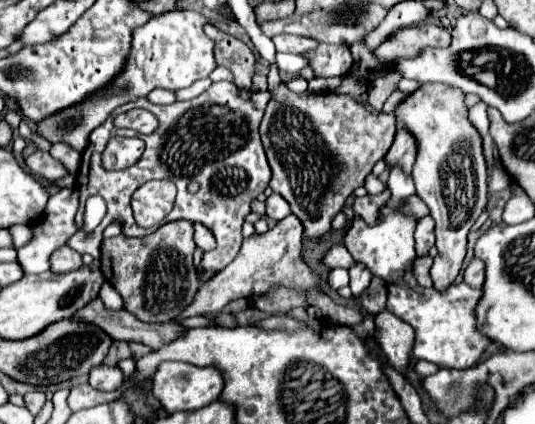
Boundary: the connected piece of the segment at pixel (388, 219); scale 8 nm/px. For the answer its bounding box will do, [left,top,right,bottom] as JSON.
[344,165,492,369]

